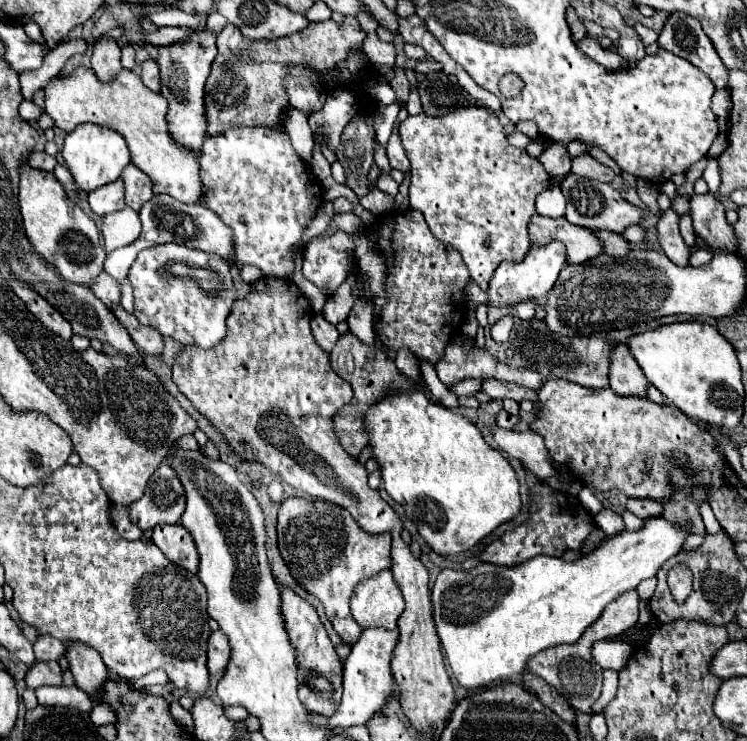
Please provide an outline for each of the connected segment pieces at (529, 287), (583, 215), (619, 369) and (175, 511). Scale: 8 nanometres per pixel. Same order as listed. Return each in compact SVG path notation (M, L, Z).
M552 241L548 245L532 245L524 261L520 263L502 261L502 265L498 265L494 277L488 283L488 297L490 297L488 305L512 307L528 299L534 299L538 305L544 305L544 299L548 291L554 287L562 267L566 267L566 247L560 241Z
M570 173L560 183L560 189L562 189L562 193L568 201L564 217L570 223L586 227L586 229L604 229L604 231L612 231L612 233L622 233L626 227L638 225L646 217L646 213L640 207L636 207L636 205L628 203L626 199L622 199L622 195L610 183L584 179L584 177L578 177L578 175Z
M626 345L614 349L610 365L610 389L622 397L646 397L648 379Z
M162 463L150 477L142 499L130 505L130 521L142 531L154 529L160 523L178 523L184 509L182 485L170 465Z

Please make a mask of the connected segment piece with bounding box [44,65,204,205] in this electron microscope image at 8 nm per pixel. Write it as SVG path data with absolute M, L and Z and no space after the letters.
M78 65L72 71L62 71L58 77L50 79L44 87L46 97L46 115L50 115L58 129L72 131L80 123L100 123L118 129L124 135L130 157L136 167L140 167L154 183L154 193L166 193L182 203L198 203L202 195L200 181L200 165L198 155L186 151L170 141L168 125L166 125L166 109L168 103L160 93L152 93L140 79L136 71L122 69L114 81L100 81L94 71L86 65Z

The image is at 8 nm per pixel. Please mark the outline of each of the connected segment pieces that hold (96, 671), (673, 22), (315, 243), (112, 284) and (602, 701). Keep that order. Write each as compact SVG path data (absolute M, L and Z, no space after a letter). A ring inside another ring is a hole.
M70 641L66 645L66 659L70 663L70 671L76 679L76 685L90 697L94 697L94 693L102 689L102 683L108 677L108 669L102 657L98 657L94 647L82 645L80 641Z
M682 11L670 13L660 31L658 45L702 69L712 79L716 89L728 89L728 69L722 65L712 41L694 17Z
M340 231L330 237L314 237L304 247L302 275L320 291L330 291L326 295L332 295L354 269L348 259L348 253L354 251L352 239L354 235Z
M102 273L100 277L96 277L92 291L104 305L108 307L120 305L120 283L114 281L108 273Z
M604 671L604 687L600 699L594 703L594 713L604 713L604 707L614 699L618 689L618 671Z

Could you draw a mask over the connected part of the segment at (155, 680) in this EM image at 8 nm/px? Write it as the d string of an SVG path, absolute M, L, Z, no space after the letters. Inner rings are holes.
M155 670L144 677L138 678L137 683L134 680L130 681L130 684L134 689L141 689L147 685L155 685L155 684L166 684L168 683L168 679L166 679L166 674L162 670Z

